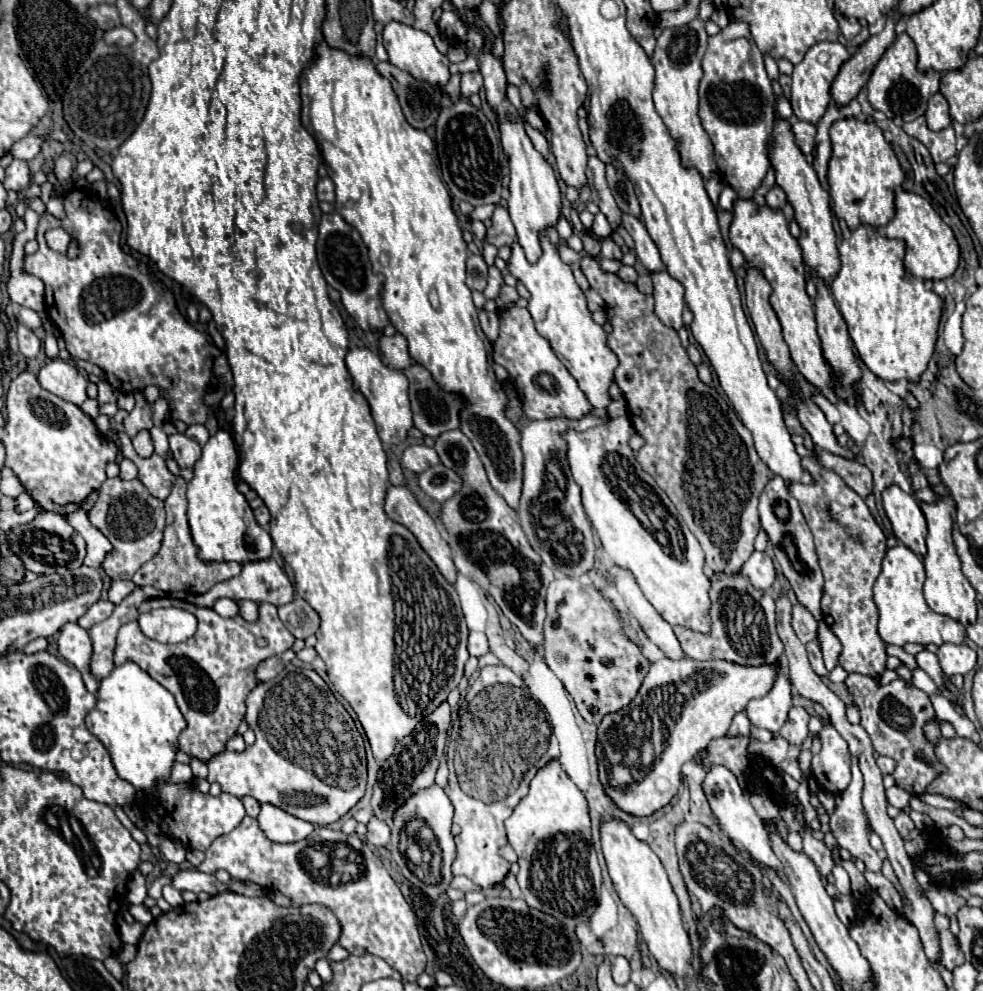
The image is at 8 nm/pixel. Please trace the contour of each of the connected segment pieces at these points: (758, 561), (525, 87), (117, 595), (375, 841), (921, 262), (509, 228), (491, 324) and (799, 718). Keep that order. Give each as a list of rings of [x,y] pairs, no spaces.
[[[754,551],[750,559],[742,565],[742,573],[752,581],[756,589],[770,589],[776,579],[772,559],[766,553],[758,553],[758,551]]]
[[[523,82],[523,84],[519,87],[519,91],[522,105],[526,109],[534,108],[536,106],[536,99],[532,88],[526,82]]]
[[[114,581],[112,587],[110,587],[110,591],[108,591],[108,597],[110,597],[110,601],[114,605],[118,605],[126,595],[130,595],[134,591],[134,587],[136,585],[132,581]]]
[[[372,817],[368,821],[368,841],[374,845],[374,847],[384,847],[390,839],[390,827],[380,821],[378,817]]]
[[[904,189],[896,191],[896,215],[886,225],[886,235],[890,239],[906,241],[904,267],[920,279],[932,279],[932,281],[946,279],[958,267],[960,249],[958,249],[952,229],[940,219],[940,215],[932,209],[932,205],[924,197],[912,193],[912,191],[904,191]]]
[[[500,205],[494,209],[494,215],[492,215],[492,227],[486,231],[486,237],[484,237],[484,243],[490,243],[494,245],[496,249],[500,247],[508,247],[512,245],[516,239],[516,231],[514,231],[514,225],[510,221],[510,215],[506,209],[502,209]]]
[[[480,311],[480,313],[478,313],[478,319],[480,319],[480,329],[482,329],[484,335],[488,337],[488,341],[494,343],[496,337],[498,337],[498,313]]]
[[[792,707],[788,713],[788,721],[784,723],[784,729],[780,729],[780,737],[784,737],[792,745],[802,745],[808,737],[808,713],[802,707]]]

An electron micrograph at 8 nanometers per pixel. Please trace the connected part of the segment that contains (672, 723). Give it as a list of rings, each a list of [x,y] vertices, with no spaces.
[[[660,659],[650,665],[638,695],[598,725],[598,773],[612,803],[632,817],[648,817],[672,801],[682,785],[682,765],[712,739],[724,737],[736,713],[750,699],[764,697],[778,673],[776,665],[742,667],[730,661]]]

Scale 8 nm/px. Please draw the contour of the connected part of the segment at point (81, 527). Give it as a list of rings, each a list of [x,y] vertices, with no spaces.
[[[78,509],[74,511],[72,515],[68,515],[70,519],[70,525],[84,537],[86,541],[86,559],[84,563],[88,567],[102,567],[104,559],[108,553],[112,553],[112,543],[100,533],[100,529],[96,529],[90,521],[88,521],[88,515],[84,509]]]

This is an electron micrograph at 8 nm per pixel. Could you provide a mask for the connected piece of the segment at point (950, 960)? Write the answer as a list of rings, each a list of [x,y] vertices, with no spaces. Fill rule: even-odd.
[[[938,915],[934,917],[934,923],[936,923],[936,929],[938,929],[938,937],[940,937],[940,949],[942,949],[942,965],[946,969],[956,969],[958,965],[964,963],[964,955],[956,943],[956,939],[952,937],[950,929],[948,929],[948,917],[944,915]]]

